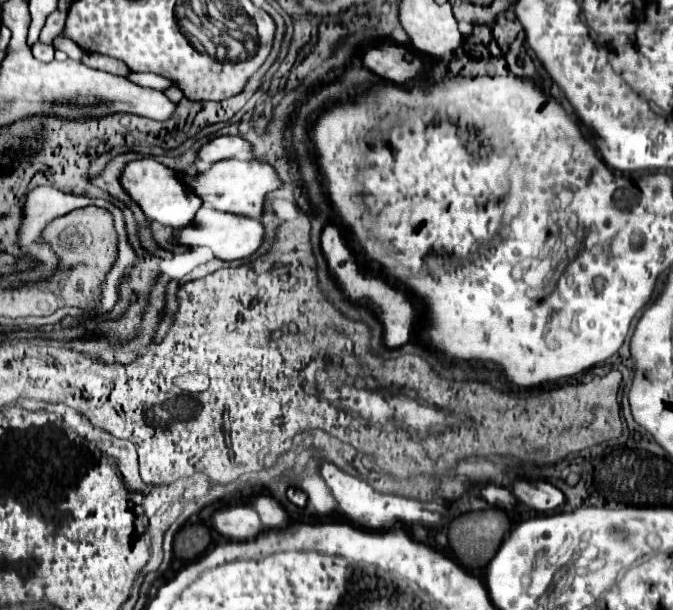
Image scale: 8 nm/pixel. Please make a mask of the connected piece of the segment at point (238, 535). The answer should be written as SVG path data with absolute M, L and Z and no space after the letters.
M248 505L220 509L212 517L212 525L216 531L232 541L248 541L256 539L262 531L262 523L258 513Z

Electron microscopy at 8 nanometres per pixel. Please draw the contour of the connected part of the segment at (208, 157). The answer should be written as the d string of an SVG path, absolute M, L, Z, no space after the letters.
M224 135L224 137L216 137L212 139L210 143L206 143L198 157L200 161L224 161L224 159L236 159L236 157L248 157L252 155L254 151L254 145L242 137L230 137L230 135Z

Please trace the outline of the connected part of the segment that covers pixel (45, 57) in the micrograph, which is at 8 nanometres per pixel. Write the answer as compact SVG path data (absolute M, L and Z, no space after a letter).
M36 41L32 45L32 55L38 59L38 61L52 61L54 59L54 47L50 43L42 43L42 41Z

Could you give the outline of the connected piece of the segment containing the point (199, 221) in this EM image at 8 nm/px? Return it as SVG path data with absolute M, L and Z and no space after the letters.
M202 205L200 213L196 215L196 225L190 225L188 229L182 229L176 233L176 243L188 245L188 247L210 247L214 255L224 261L252 257L264 245L264 239L266 239L266 229L262 219L218 211L208 205Z

